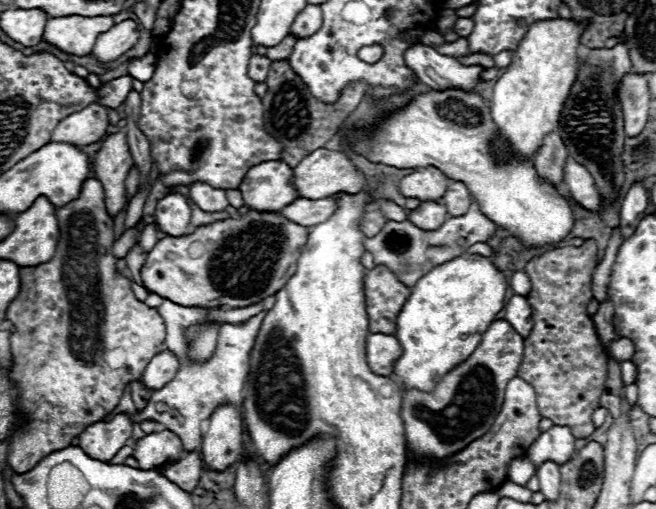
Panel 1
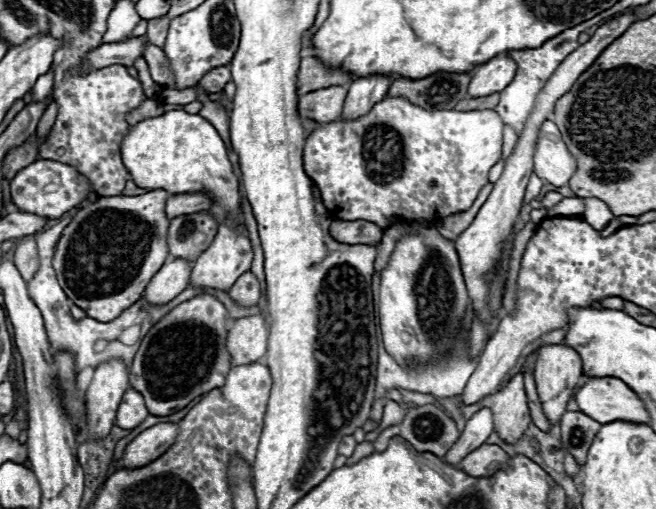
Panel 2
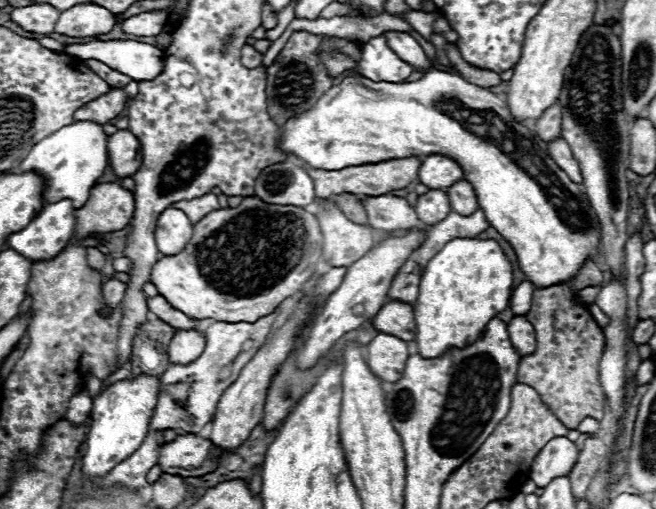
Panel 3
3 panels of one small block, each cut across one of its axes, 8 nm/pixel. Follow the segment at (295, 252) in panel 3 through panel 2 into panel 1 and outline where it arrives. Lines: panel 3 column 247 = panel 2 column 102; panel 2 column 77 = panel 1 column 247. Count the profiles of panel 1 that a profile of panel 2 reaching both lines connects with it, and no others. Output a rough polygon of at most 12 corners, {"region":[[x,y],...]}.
{"region":[[250,210],[166,236],[140,270],[182,306],[248,306],[308,228]]}

